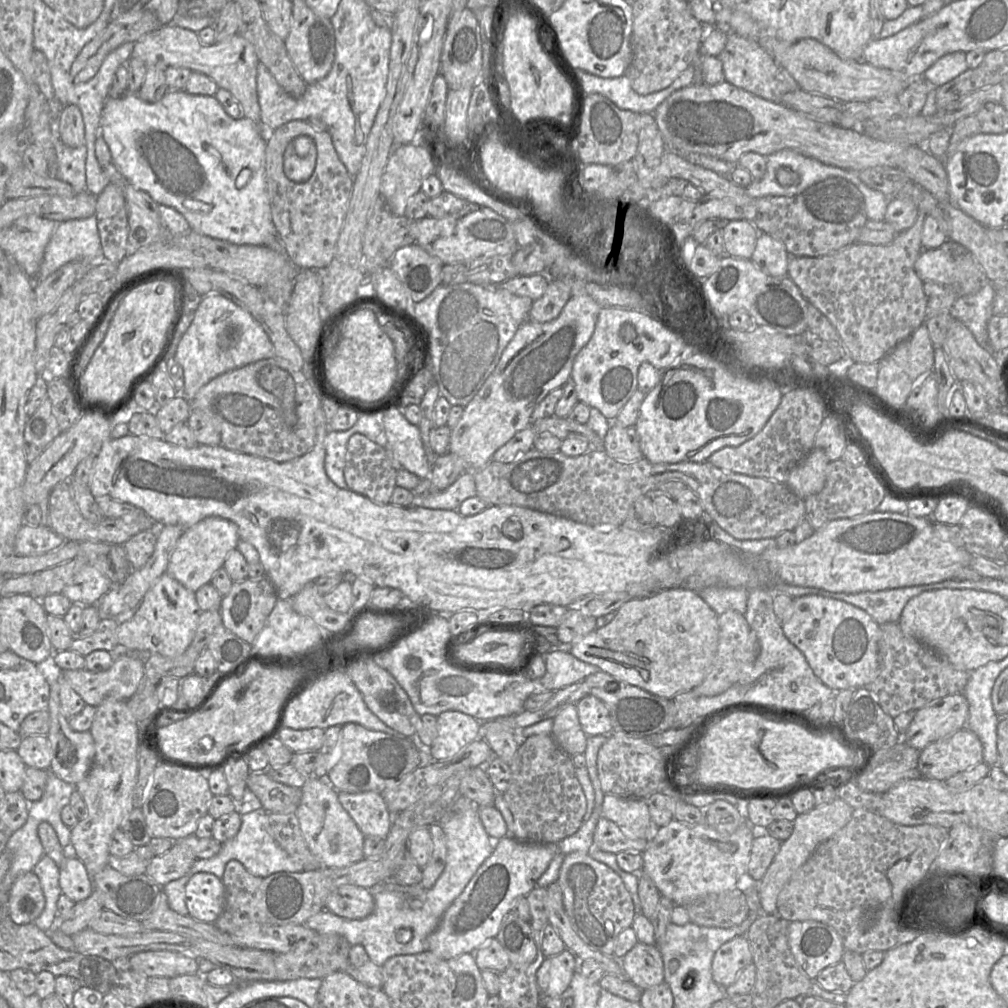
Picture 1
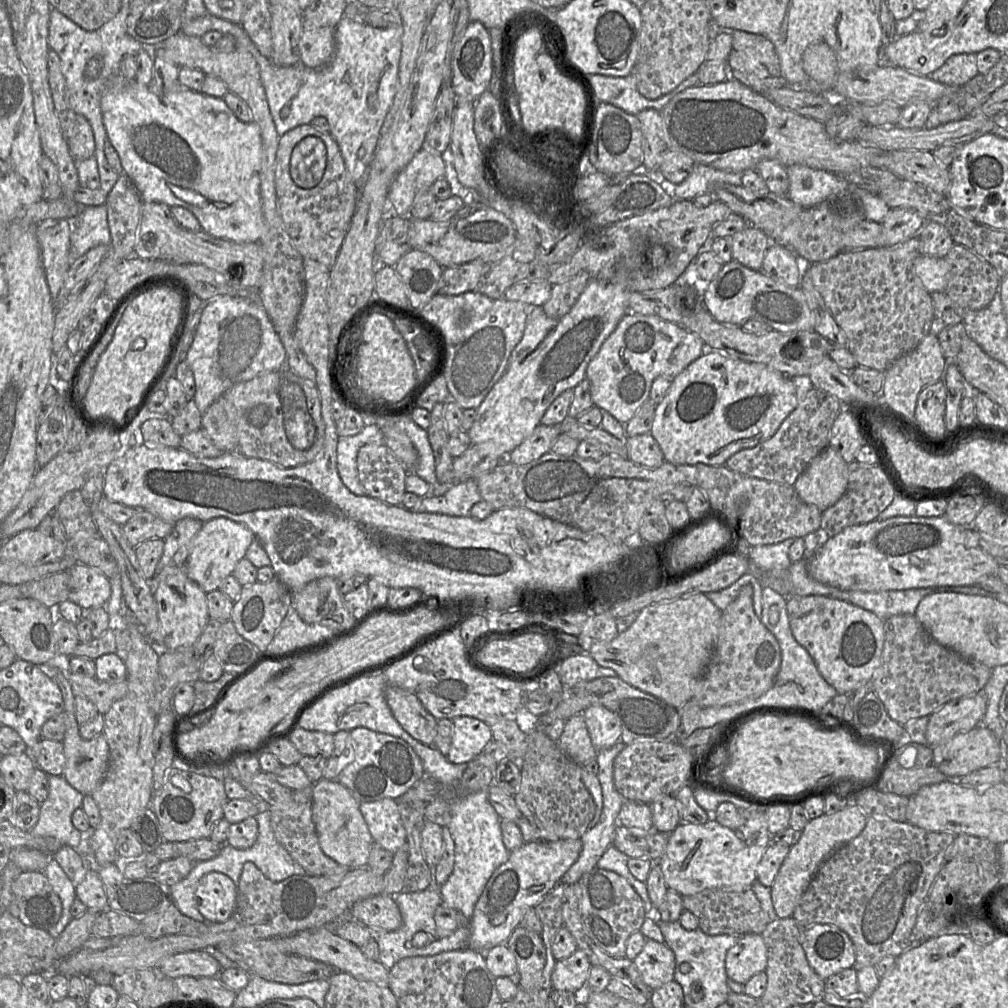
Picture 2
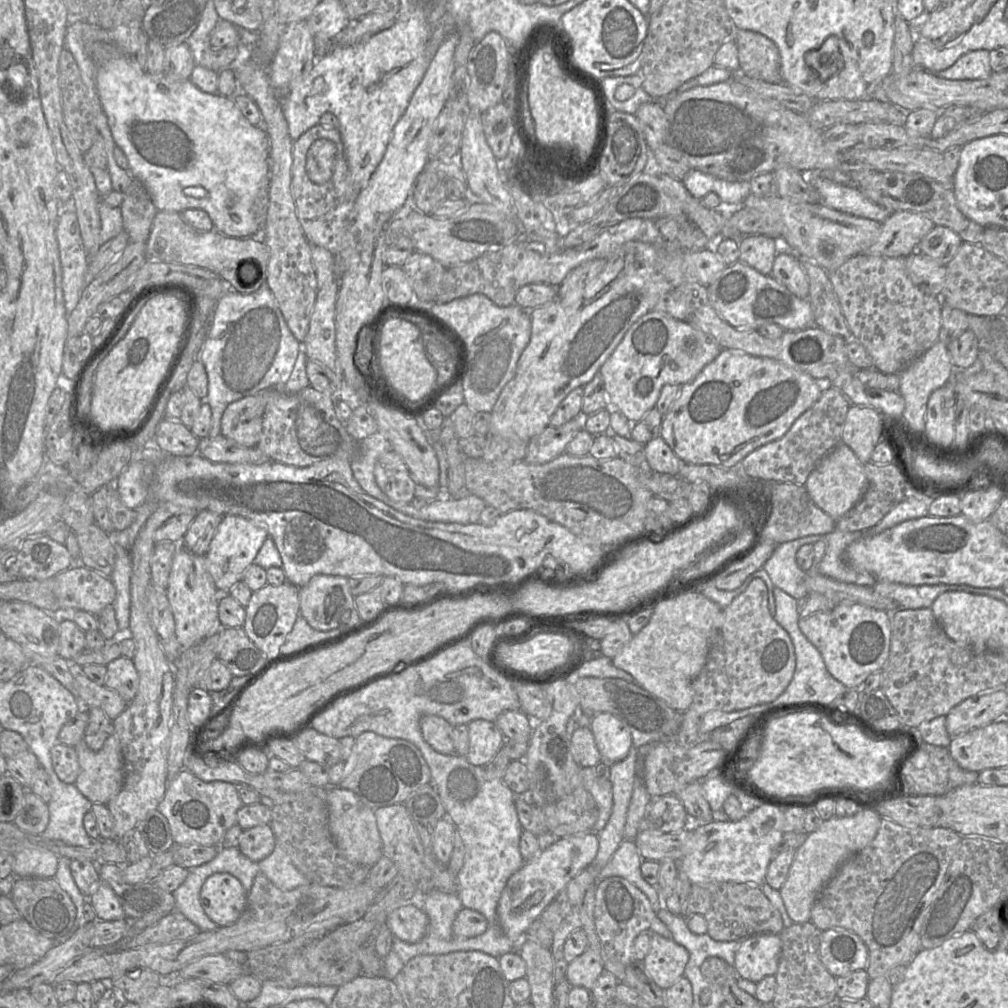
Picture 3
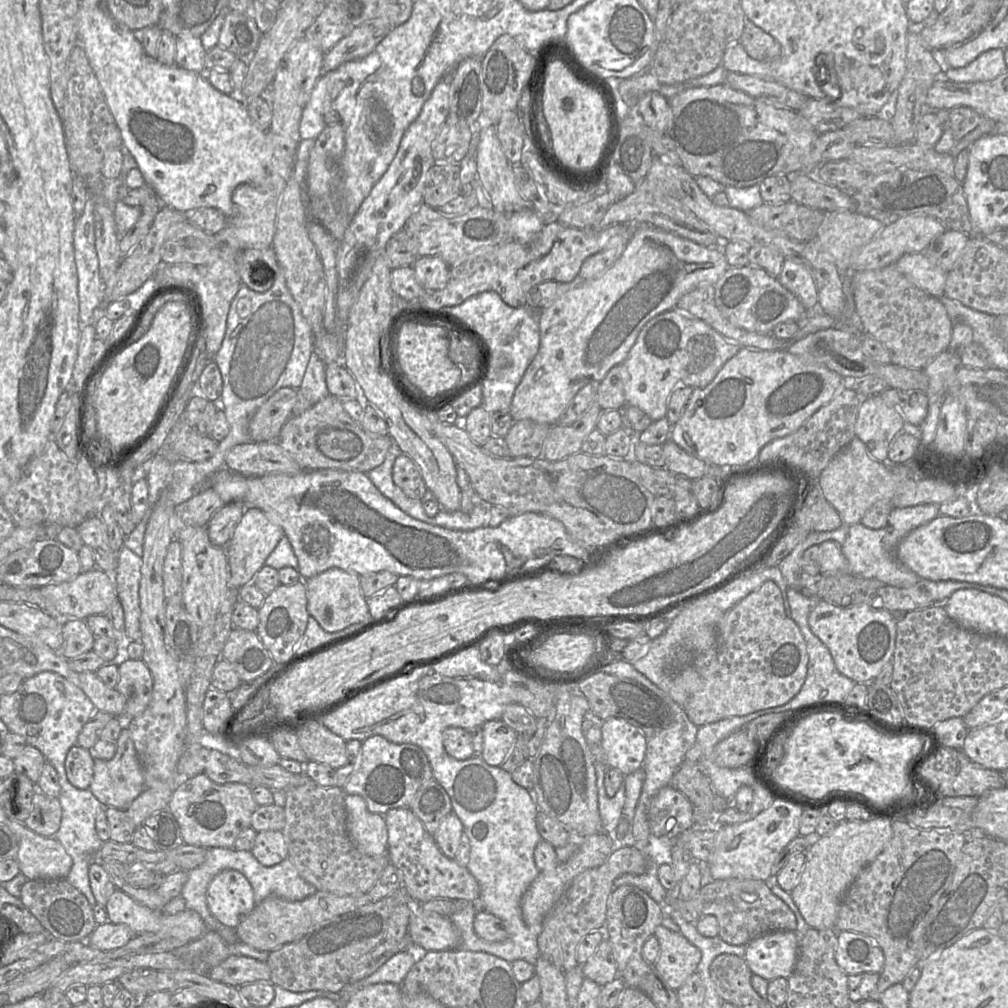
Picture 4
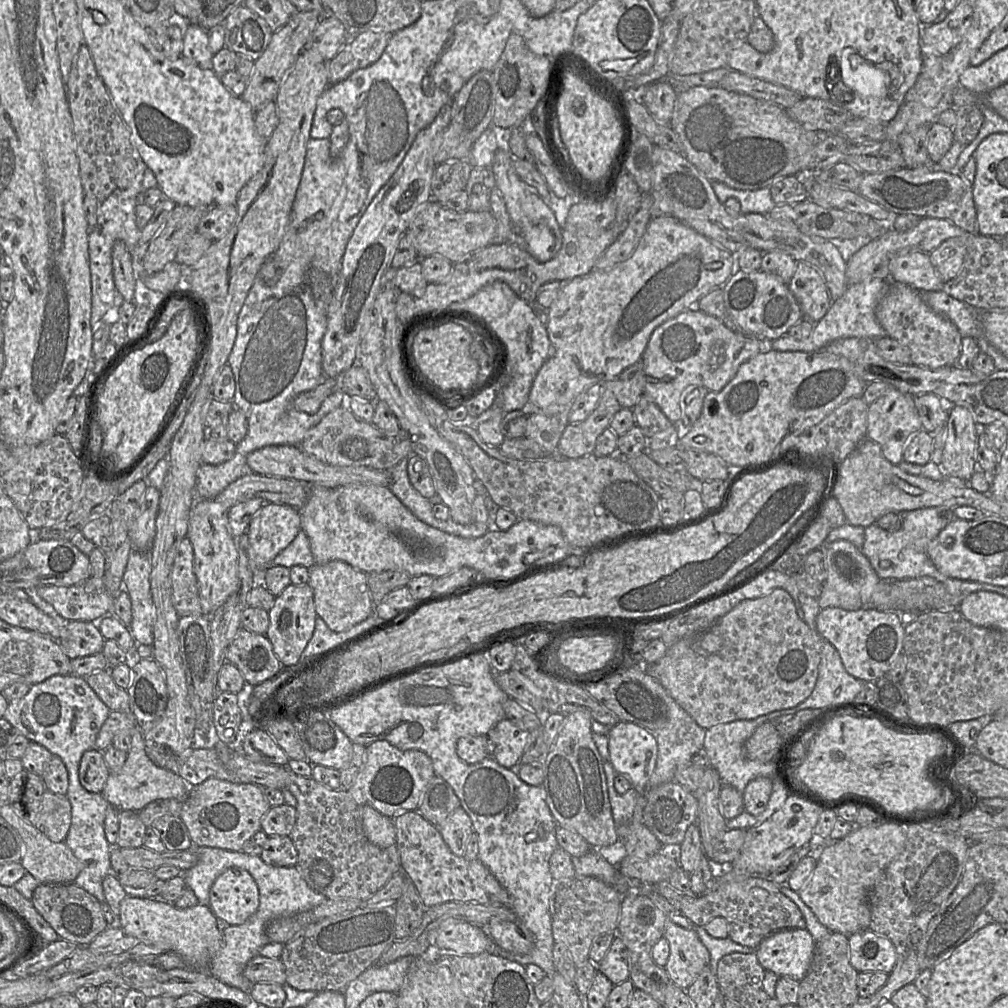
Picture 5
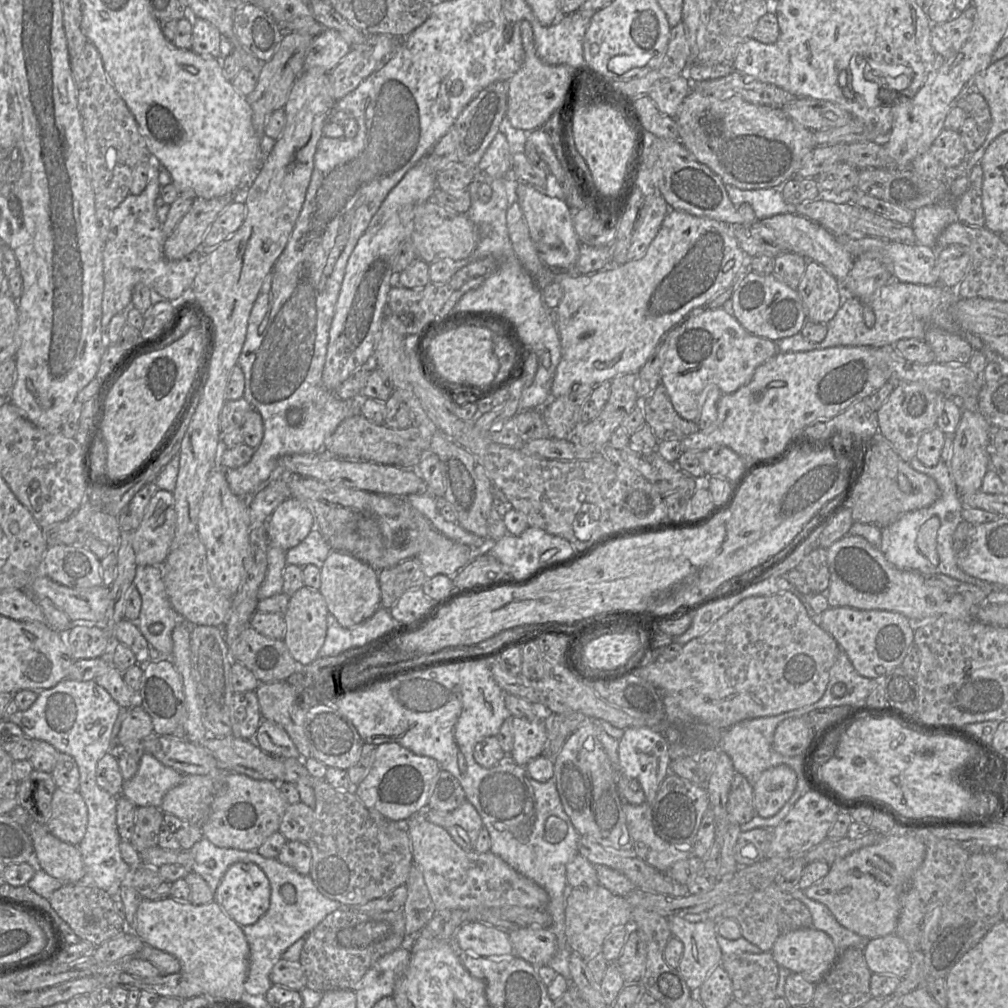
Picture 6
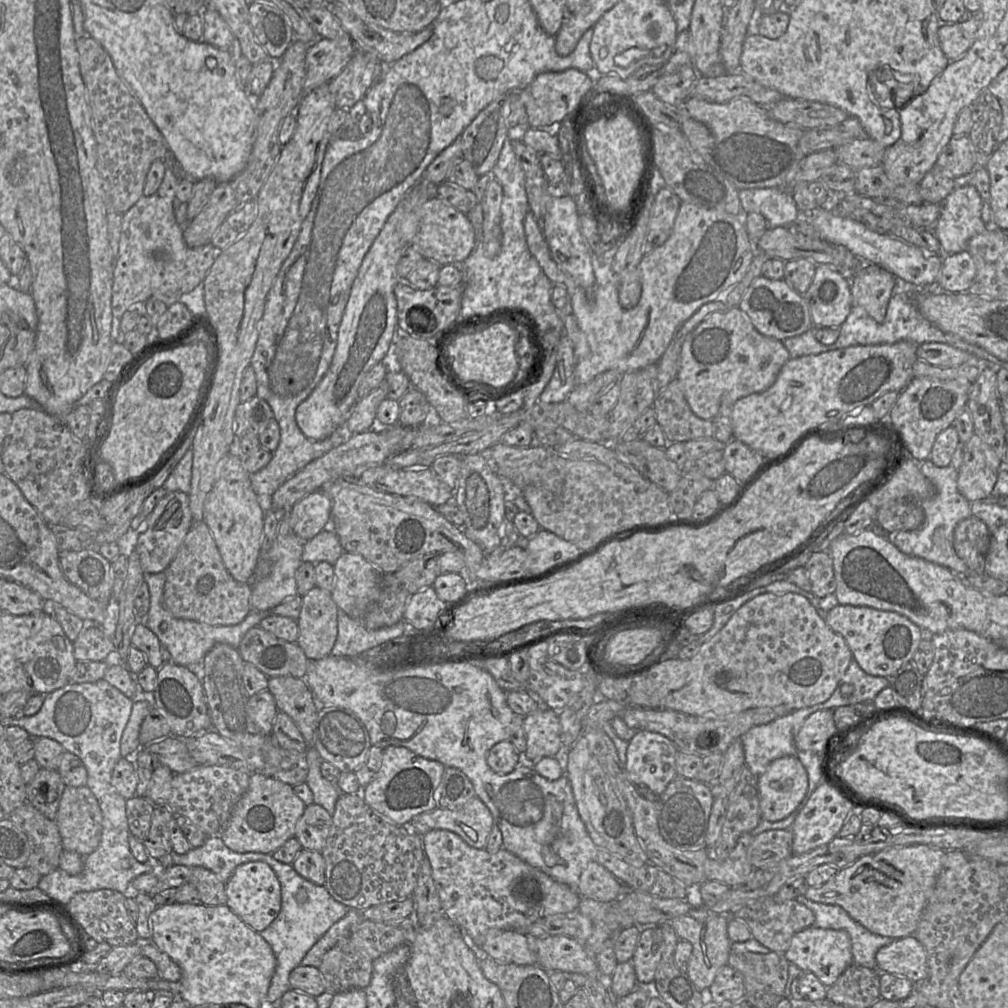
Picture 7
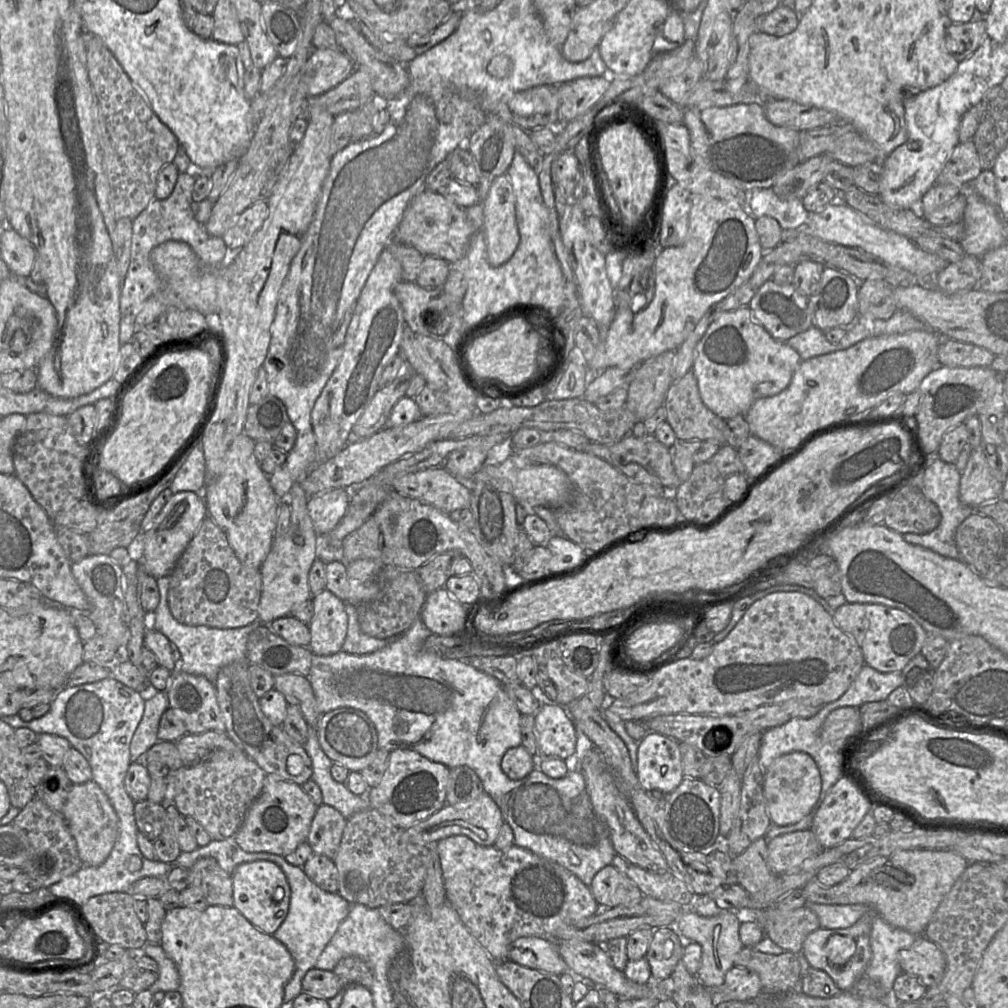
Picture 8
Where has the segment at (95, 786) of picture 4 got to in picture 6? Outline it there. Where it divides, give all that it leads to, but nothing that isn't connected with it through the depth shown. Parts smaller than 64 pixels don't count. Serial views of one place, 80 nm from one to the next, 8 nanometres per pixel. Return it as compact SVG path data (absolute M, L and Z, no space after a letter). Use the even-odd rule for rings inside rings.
M144 753L135 775L125 780L120 796L137 806L159 807L164 795L182 780L182 774Z

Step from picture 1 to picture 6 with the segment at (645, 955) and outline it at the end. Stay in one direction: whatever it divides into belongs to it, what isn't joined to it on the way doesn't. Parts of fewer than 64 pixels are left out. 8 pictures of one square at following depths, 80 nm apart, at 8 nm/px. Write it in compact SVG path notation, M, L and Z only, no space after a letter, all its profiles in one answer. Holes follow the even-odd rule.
M674 916L669 918L668 924L672 937L684 945L677 969L688 987L692 991L696 990L723 960L717 941L716 922L703 920L692 923L682 916Z

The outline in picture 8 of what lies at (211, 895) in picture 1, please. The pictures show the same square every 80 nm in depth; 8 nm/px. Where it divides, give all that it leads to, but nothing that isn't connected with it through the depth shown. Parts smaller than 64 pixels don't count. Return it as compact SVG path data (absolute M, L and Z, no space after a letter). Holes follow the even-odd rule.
M251 861L231 873L233 907L260 931L273 935L285 920L290 902L290 886L283 870L274 862Z

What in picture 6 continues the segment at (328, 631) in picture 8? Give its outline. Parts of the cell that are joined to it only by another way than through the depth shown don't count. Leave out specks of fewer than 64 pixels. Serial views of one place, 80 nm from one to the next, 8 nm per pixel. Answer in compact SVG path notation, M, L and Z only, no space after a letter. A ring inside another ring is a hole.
M304 586L290 596L287 610L283 616L289 616L291 626L282 639L291 656L302 665L308 665L319 657L327 633L328 609L324 597L318 589Z

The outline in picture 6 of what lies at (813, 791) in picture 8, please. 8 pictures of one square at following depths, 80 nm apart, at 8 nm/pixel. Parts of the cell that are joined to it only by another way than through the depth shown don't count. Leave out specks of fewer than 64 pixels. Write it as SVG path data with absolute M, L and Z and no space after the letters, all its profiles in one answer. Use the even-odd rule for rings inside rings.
M786 764L765 770L752 784L756 815L776 815L795 792L797 782L797 773Z

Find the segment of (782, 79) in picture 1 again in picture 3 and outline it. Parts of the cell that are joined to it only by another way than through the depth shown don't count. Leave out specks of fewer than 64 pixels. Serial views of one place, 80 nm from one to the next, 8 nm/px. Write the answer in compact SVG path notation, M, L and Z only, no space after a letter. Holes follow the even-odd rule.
M742 29L736 30L734 41L740 73L768 83L782 83L780 53L773 41L758 32Z

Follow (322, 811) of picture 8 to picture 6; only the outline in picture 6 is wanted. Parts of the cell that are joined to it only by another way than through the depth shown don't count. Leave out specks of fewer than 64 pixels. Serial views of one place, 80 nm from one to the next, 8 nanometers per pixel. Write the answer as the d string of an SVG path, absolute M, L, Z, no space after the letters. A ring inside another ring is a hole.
M305 803L290 804L282 819L279 833L288 841L306 843L313 834L315 814Z

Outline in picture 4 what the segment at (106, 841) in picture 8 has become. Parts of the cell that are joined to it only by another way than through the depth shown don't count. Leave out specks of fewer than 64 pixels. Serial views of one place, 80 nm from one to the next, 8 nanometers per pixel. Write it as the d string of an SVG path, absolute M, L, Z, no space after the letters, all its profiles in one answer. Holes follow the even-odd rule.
M36 791L32 798L32 810L24 824L35 833L54 837L62 818L62 807L58 798Z

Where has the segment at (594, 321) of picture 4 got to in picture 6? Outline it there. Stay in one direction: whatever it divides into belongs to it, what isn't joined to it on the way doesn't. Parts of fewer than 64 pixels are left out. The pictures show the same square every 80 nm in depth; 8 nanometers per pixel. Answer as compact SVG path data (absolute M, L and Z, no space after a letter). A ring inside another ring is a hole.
M670 210L664 218L662 225L650 243L645 255L637 260L629 261L622 265L610 264L603 270L587 274L577 275L569 272L557 273L558 282L563 290L563 297L554 311L557 330L561 342L561 360L557 366L551 385L551 398L556 399L568 395L574 385L597 386L604 382L626 375L636 374L655 354L664 336L674 327L679 325L693 310L700 310L708 305L717 295L725 292L732 284L735 275L747 265L748 256L739 246L734 235L733 227L727 223L720 222L707 217L698 217L679 210Z

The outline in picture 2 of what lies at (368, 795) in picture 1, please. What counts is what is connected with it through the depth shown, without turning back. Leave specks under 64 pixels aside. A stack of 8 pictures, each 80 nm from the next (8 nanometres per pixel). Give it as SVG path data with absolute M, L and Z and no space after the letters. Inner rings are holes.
M384 798L372 802L360 802L359 809L374 842L392 854L405 846L407 834L397 800Z

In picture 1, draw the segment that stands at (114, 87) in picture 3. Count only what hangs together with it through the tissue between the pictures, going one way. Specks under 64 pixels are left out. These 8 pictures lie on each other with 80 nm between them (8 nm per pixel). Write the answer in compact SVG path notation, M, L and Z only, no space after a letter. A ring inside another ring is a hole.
M184 90L168 91L159 101L153 103L141 100L137 93L108 97L102 110L100 132L111 152L113 165L124 178L133 187L148 194L157 204L171 207L181 213L191 231L236 245L267 246L279 240L272 223L272 209L267 191L266 141L263 131L259 125L248 118L231 118L214 96L193 95Z

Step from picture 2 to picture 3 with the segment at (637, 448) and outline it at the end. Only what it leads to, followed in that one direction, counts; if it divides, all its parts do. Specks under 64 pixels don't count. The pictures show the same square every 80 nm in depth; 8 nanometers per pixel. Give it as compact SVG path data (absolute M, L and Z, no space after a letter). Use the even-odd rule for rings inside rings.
M661 437L644 444L644 452L646 467L658 473L678 475L682 467L687 465Z

